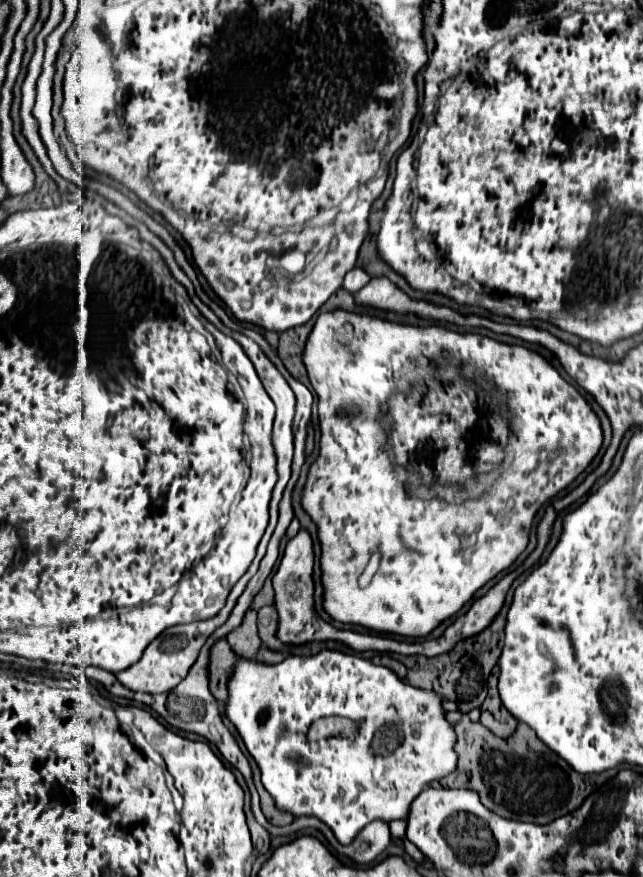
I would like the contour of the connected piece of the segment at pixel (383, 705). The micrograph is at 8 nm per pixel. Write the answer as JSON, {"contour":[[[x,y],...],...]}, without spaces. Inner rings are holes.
{"contour":[[[322,650],[310,658],[288,656],[276,666],[240,658],[234,666],[228,692],[226,714],[260,766],[262,784],[272,794],[276,806],[294,816],[320,818],[324,824],[332,826],[334,836],[342,844],[350,844],[356,834],[376,818],[384,822],[406,818],[412,800],[428,782],[456,770],[456,734],[452,724],[444,720],[442,698],[434,692],[412,688],[392,670],[376,666],[360,656]],[[324,716],[344,716],[360,722],[360,726],[356,734],[348,738],[332,736],[326,742],[308,742],[308,728],[314,720]]]}

